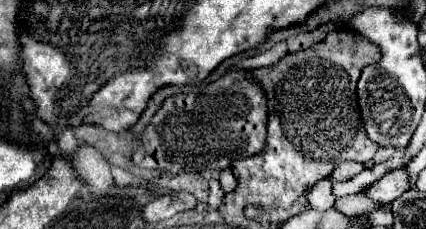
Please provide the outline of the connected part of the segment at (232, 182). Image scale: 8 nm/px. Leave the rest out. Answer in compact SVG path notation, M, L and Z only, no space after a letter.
M230 168L220 172L219 182L225 194L231 193L236 188L236 178Z

